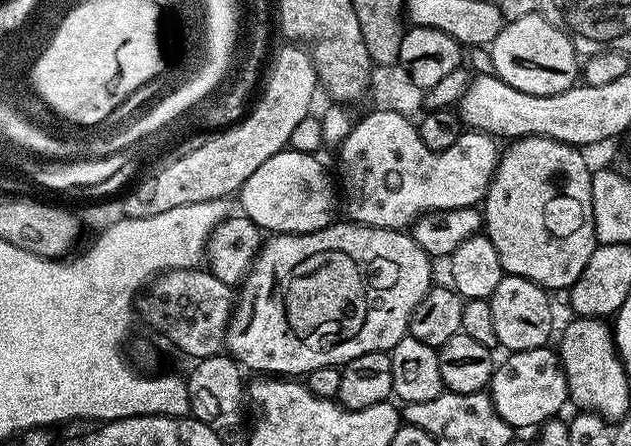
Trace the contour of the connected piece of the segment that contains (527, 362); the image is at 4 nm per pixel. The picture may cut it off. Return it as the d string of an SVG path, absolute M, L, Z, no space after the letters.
M550 346L538 347L537 349L525 349L524 351L513 351L506 356L504 363L500 362L491 374L489 394L497 413L511 426L512 429L519 427L534 427L554 420L563 406L568 406L569 396L567 393L567 378L563 372L563 363L559 360L558 350Z

